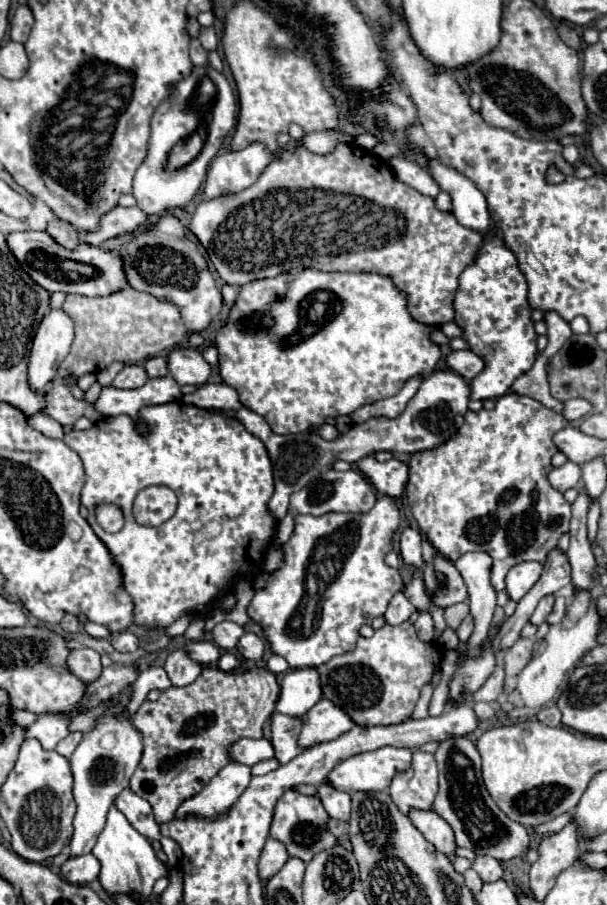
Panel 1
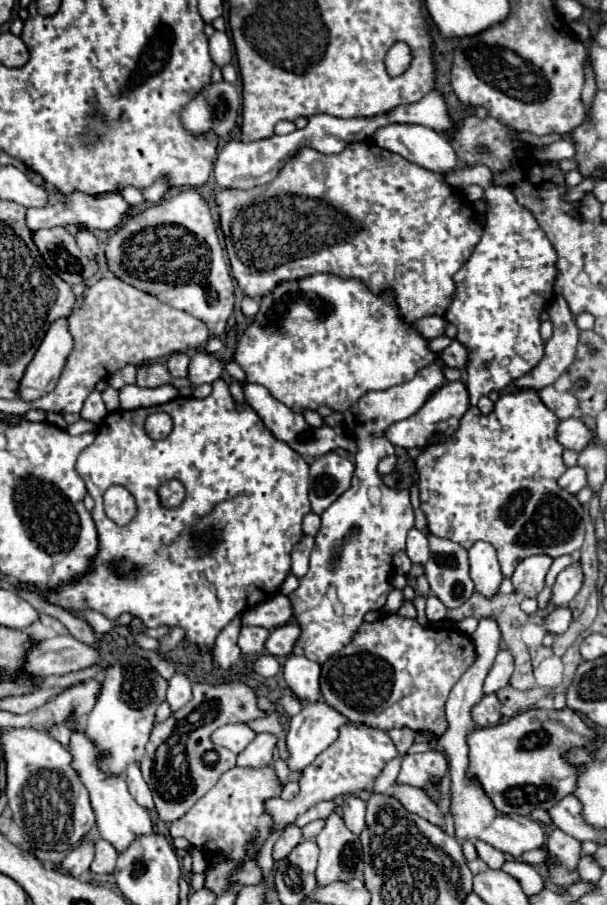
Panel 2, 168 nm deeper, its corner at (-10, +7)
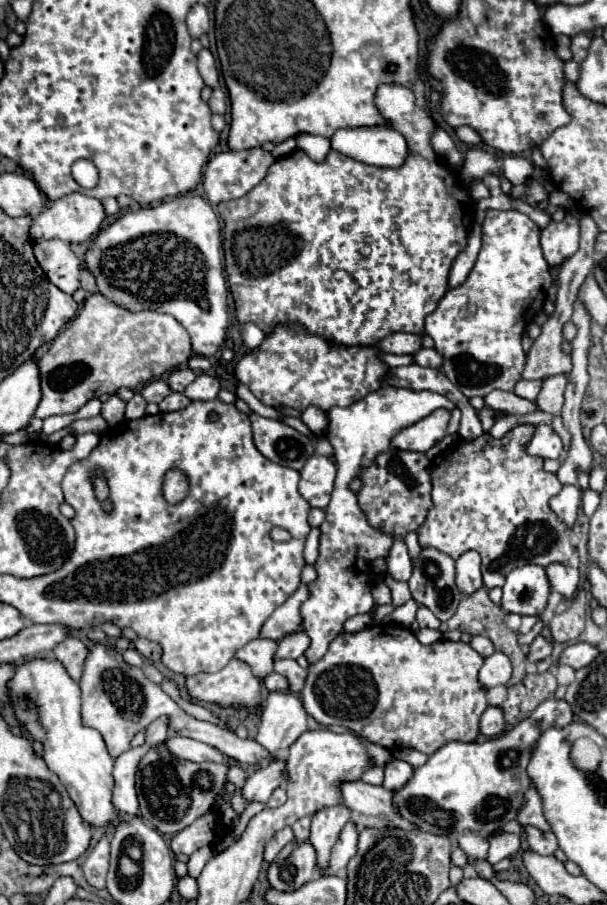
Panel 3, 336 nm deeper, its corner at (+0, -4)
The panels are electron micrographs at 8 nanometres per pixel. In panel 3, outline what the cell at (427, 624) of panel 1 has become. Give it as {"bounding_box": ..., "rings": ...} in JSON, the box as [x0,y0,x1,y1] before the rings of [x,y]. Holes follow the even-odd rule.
{"bounding_box":[416,606,440,628],"rings":[[[418,606],[416,620],[418,620],[420,628],[438,628],[440,626],[440,620],[426,606]]]}

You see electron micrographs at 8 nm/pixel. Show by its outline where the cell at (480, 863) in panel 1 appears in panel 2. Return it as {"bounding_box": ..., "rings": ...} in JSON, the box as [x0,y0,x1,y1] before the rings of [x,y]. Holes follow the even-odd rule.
{"bounding_box":[474,841,506,869],"rings":[[[474,841],[474,845],[476,845],[476,851],[478,851],[478,857],[480,857],[490,869],[500,869],[502,863],[506,861],[506,859],[504,859],[504,853],[498,851],[498,849],[494,849],[494,847],[488,845],[486,841]]]}

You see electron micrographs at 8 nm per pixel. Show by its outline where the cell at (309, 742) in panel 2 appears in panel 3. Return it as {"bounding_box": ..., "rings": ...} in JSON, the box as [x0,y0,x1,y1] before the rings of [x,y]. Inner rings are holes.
{"bounding_box":[244,760,286,802],"rings":[[[270,760],[268,764],[260,766],[248,776],[246,786],[244,786],[244,798],[248,802],[252,800],[268,802],[272,792],[278,786],[282,786],[284,772],[286,772],[286,760]]]}

